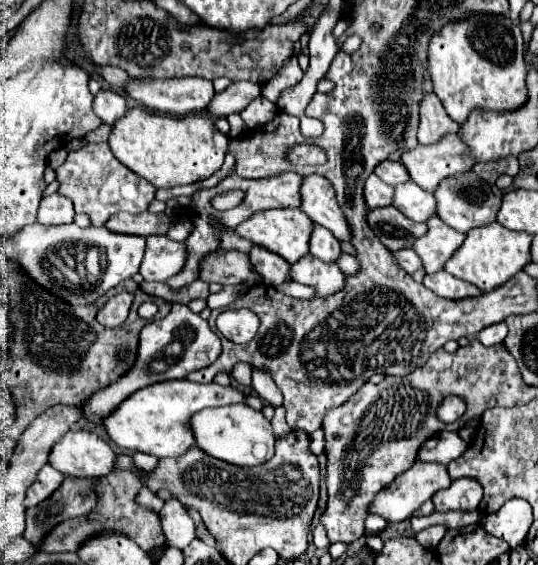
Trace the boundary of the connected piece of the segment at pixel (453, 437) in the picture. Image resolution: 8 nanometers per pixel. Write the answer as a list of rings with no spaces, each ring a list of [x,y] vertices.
[[[441,432],[439,434],[439,442],[437,442],[437,446],[433,450],[421,448],[419,460],[421,462],[443,462],[443,464],[449,464],[451,460],[461,456],[465,450],[467,450],[467,444],[455,432]]]

